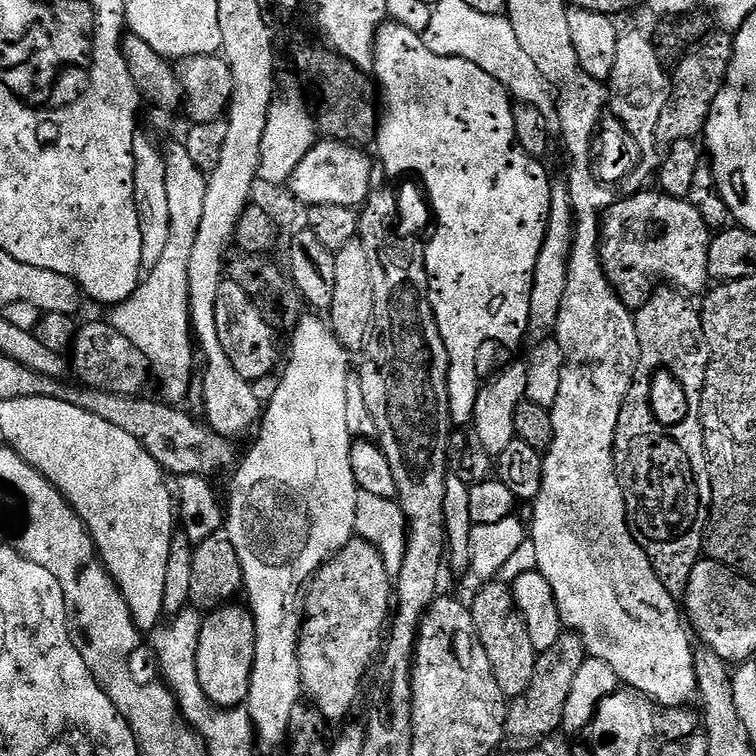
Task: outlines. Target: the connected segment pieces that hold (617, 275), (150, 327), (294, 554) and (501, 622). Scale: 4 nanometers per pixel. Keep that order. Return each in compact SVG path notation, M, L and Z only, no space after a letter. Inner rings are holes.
M641 190L617 199L604 211L600 226L600 261L604 273L620 301L633 310L642 307L661 282L685 294L703 293L710 284L708 259L713 233L706 222L702 222L702 214L698 214L687 199L679 200L659 190L648 191Z
M195 173L186 174L186 182L182 182L179 176L170 175L167 178L166 203L170 209L170 222L166 234L166 247L158 262L147 269L146 275L141 279L137 288L132 291L128 300L119 301L111 309L110 323L114 330L118 330L128 338L148 359L151 371L160 379L159 395L167 403L180 406L187 401L188 391L194 383L192 376L192 352L194 356L194 337L192 335L192 322L188 319L188 283L190 282L190 253L194 250L194 241L198 238L198 226L202 222L202 209L206 203L206 182L201 175Z
M305 314L301 316L300 321L297 322L296 327L291 329L290 337L292 336L292 345L288 348L288 365L284 368L284 373L280 376L280 381L276 384L276 389L272 392L272 397L266 400L266 407L262 412L262 419L258 424L258 431L255 433L256 441L252 444L252 449L248 453L243 453L242 459L239 461L238 467L235 469L236 477L232 480L232 489L228 492L228 504L226 502L226 531L230 542L234 546L234 550L238 554L238 562L242 562L242 574L244 575L244 587L243 591L248 592L248 600L246 599L247 607L252 613L254 618L254 626L256 627L256 649L254 650L254 670L252 671L252 677L250 678L250 690L248 691L248 698L246 701L246 707L248 710L248 717L252 719L252 731L254 733L254 740L257 745L260 744L264 748L276 748L285 743L288 738L288 727L290 726L290 714L294 714L294 706L301 703L302 700L302 689L300 686L300 660L296 655L298 654L298 646L300 645L300 626L302 623L302 593L305 591L306 585L311 581L312 577L315 576L316 571L321 568L329 560L330 557L334 555L338 550L342 550L348 545L349 542L354 539L354 533L356 527L354 526L354 510L356 509L356 475L352 469L352 446L354 443L354 437L348 433L348 360L350 360L349 353L345 352L344 347L338 342L338 338L332 333L331 327L323 319L319 320L319 315L316 314Z
M500 582L481 583L476 597L470 600L470 607L482 650L486 650L486 658L490 658L490 670L494 670L498 690L502 690L506 698L515 698L522 694L522 690L526 690L526 686L530 686L538 653L534 650L534 642L530 642L524 619L516 608L511 587L507 583L496 583Z

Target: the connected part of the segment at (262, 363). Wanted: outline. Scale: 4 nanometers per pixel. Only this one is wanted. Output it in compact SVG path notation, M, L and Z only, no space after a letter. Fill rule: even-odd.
M224 279L218 286L218 339L222 342L222 350L234 362L234 370L242 374L242 378L253 382L264 380L272 372L276 364L276 356L272 353L272 336L274 329L266 322L260 307L238 286L238 282Z

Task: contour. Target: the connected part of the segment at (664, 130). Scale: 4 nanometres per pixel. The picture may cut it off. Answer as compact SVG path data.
M714 30L691 48L671 69L672 93L667 93L666 102L662 106L662 118L658 118L656 131L656 143L661 149L667 150L679 140L696 140L703 133L710 118L714 98L720 93L724 79L728 76L733 43L733 33Z

